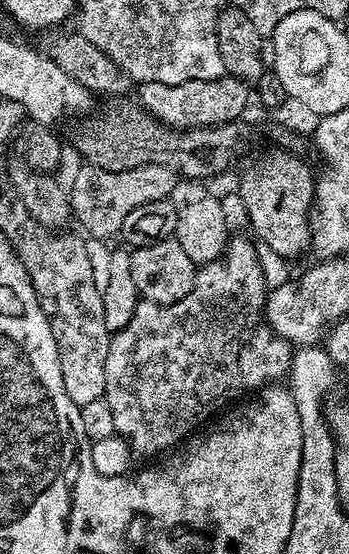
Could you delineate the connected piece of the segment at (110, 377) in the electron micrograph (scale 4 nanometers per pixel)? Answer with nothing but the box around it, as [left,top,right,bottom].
[104,237,294,455]

